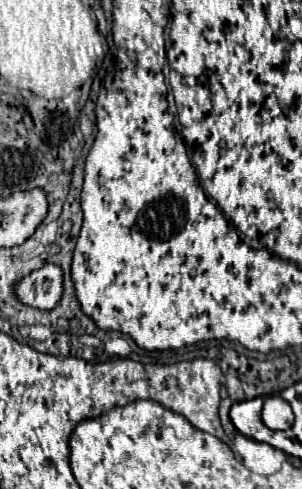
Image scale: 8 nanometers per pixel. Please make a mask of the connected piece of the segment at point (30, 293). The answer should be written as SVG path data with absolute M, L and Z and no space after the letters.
M55 263L43 265L41 269L23 277L17 285L17 295L25 305L37 309L53 309L63 297L63 269Z

